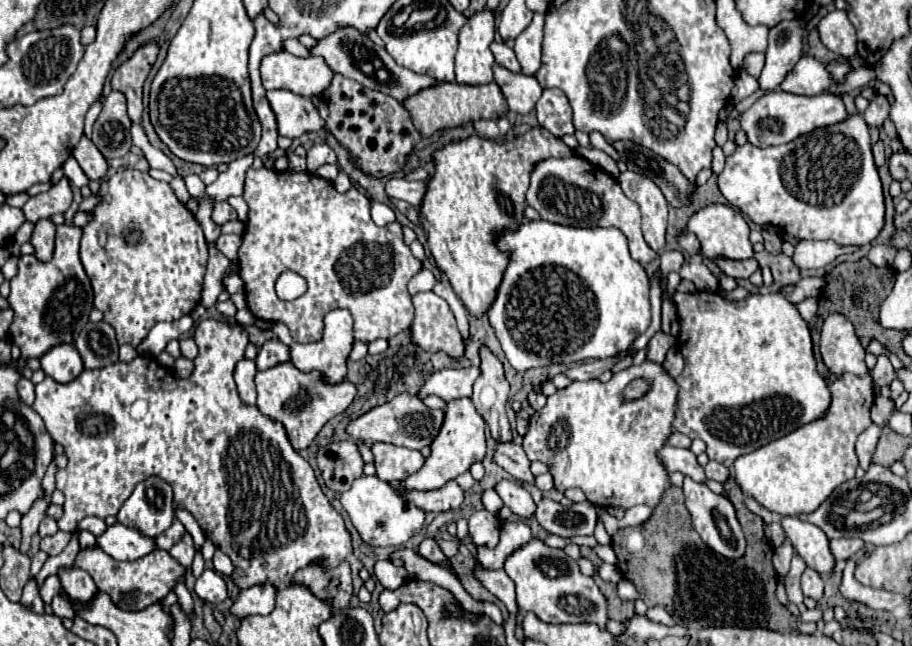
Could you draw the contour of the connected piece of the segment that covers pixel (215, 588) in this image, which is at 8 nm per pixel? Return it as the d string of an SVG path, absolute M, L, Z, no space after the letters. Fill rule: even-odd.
M205 569L205 571L201 573L201 577L197 577L197 581L195 581L195 593L197 593L203 601L217 605L217 603L225 601L225 597L227 597L227 587L225 587L223 577L221 577L217 571Z

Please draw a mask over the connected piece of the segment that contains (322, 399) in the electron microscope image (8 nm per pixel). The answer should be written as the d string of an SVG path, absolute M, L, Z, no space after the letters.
M283 363L267 371L259 371L255 377L257 383L257 407L263 415L271 417L273 421L283 423L289 443L293 445L295 451L307 449L317 433L323 429L323 425L333 419L335 415L341 415L353 401L353 395L357 389L353 383L339 383L333 387L323 387L321 375L301 375L293 367L293 363Z

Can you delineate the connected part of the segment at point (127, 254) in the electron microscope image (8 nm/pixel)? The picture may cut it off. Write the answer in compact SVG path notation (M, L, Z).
M125 169L103 181L99 193L103 203L93 209L93 221L83 227L81 263L91 279L93 303L103 313L103 321L115 329L119 345L129 343L137 347L155 323L181 319L197 307L209 259L207 243L195 215L175 197L169 183L135 169Z

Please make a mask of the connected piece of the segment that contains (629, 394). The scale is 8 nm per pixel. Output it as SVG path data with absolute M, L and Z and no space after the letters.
M635 379L623 389L623 399L625 401L635 401L635 399L643 397L647 389L649 389L649 383L645 383L645 379Z

